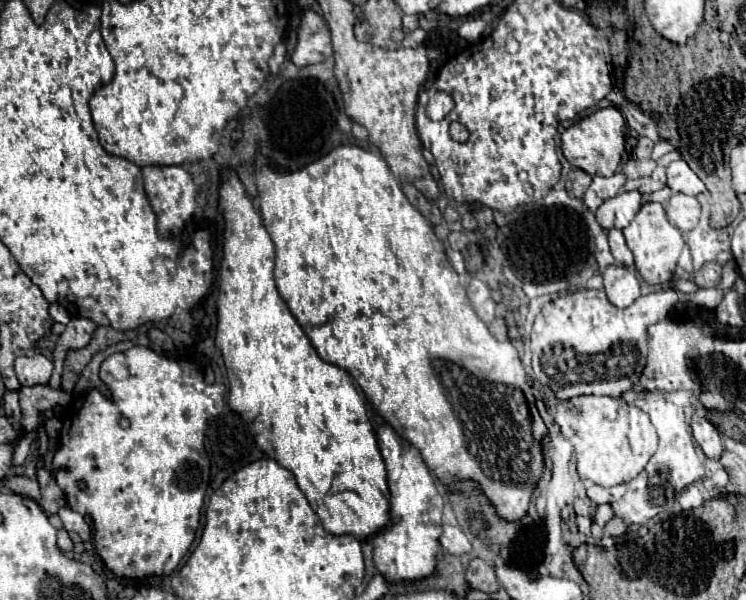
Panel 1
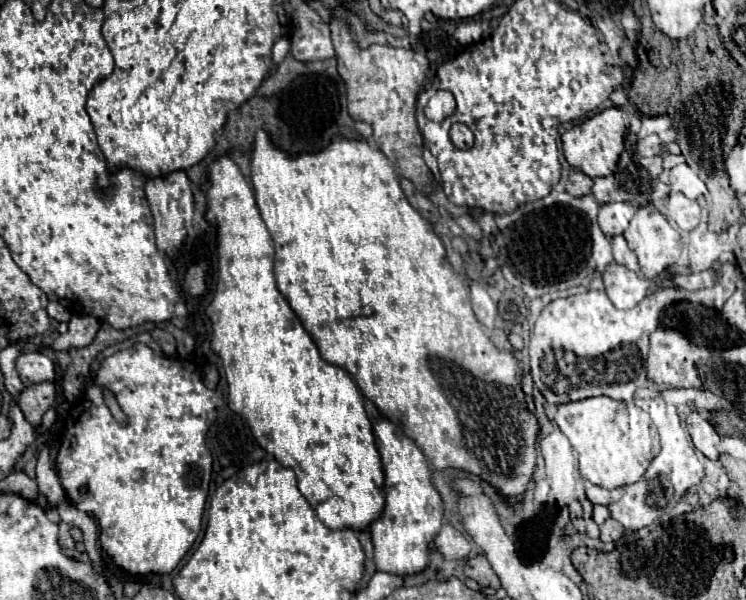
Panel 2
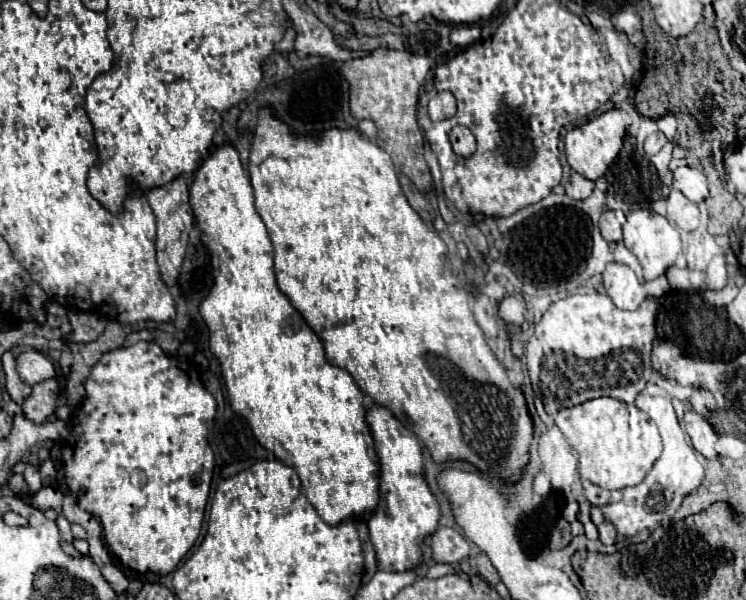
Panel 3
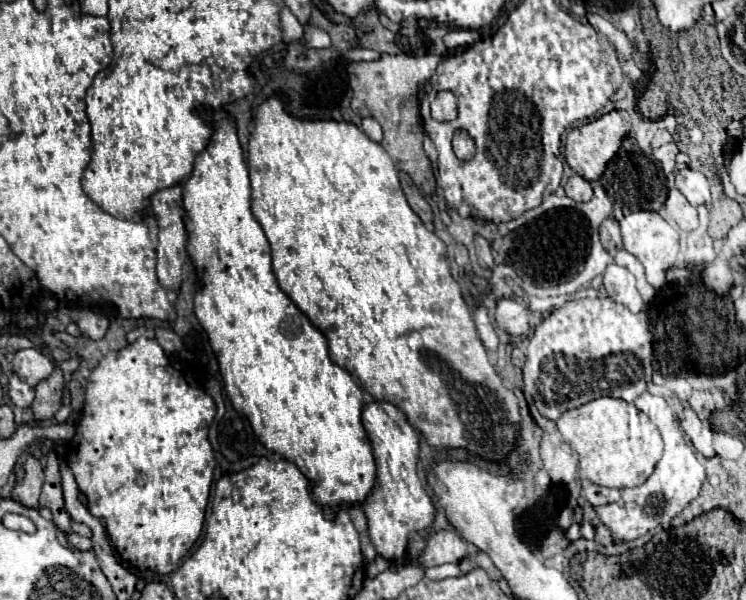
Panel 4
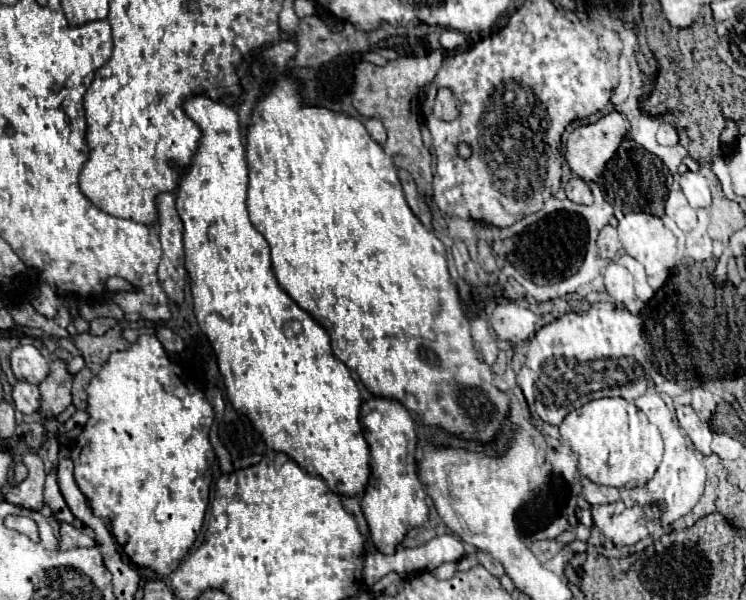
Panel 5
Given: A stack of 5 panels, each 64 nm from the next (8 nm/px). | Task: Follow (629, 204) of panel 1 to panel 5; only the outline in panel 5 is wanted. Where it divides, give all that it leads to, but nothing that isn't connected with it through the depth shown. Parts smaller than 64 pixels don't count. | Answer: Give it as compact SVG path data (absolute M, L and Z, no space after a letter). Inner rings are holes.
M604 226L598 236L598 252L604 258L616 258L616 254L622 250L622 242L618 238L618 232L614 226Z

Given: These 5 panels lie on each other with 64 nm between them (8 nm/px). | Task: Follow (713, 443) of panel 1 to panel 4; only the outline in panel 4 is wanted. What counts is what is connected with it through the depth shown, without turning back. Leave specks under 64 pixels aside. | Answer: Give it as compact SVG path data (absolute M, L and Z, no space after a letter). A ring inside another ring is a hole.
M684 408L682 412L682 418L680 418L680 426L684 428L684 432L690 436L692 444L696 446L696 450L700 454L704 454L706 458L714 456L714 446L712 446L712 440L714 440L714 432L710 428L710 424L706 420L700 420L696 416L696 412L692 408Z

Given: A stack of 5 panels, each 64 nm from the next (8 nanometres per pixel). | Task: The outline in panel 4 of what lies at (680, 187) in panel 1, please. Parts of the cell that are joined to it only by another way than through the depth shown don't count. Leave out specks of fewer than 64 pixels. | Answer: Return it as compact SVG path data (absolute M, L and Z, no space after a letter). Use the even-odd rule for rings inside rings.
M684 168L676 172L676 188L688 198L688 202L692 206L700 206L700 204L708 204L710 202L710 188L708 188L708 180L702 172Z

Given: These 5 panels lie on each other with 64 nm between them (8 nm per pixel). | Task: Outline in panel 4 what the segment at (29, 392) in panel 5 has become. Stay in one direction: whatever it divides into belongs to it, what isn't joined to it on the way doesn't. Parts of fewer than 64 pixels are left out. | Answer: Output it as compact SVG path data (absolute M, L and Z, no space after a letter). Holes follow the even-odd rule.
M16 374L10 376L8 394L10 394L10 400L20 408L30 408L32 400L34 400L34 388L28 386L26 382L22 382Z

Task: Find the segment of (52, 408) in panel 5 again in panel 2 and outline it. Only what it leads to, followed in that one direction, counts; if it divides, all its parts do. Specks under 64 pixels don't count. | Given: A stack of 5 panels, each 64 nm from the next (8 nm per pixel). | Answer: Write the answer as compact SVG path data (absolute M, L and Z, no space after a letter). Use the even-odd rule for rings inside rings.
M42 382L42 384L28 386L18 396L18 406L24 412L24 418L32 426L38 426L42 422L44 412L54 404L54 400L56 400L56 386L54 386L54 382Z

